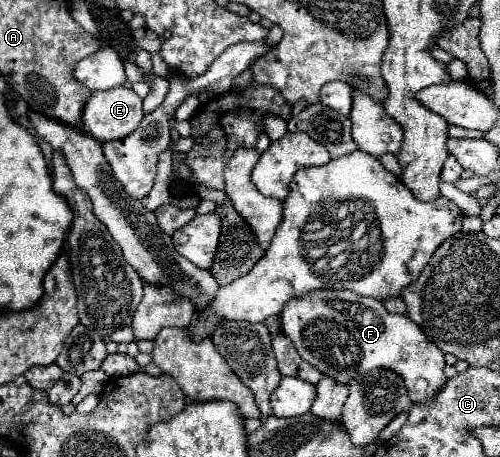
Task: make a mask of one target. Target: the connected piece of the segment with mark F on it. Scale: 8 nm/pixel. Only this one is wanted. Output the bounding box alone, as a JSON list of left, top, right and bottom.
[280,289,448,403]

